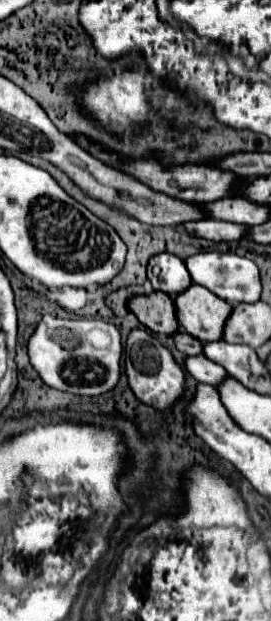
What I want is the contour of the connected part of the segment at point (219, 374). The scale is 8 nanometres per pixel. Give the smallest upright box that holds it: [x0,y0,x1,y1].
[183,354,227,386]

